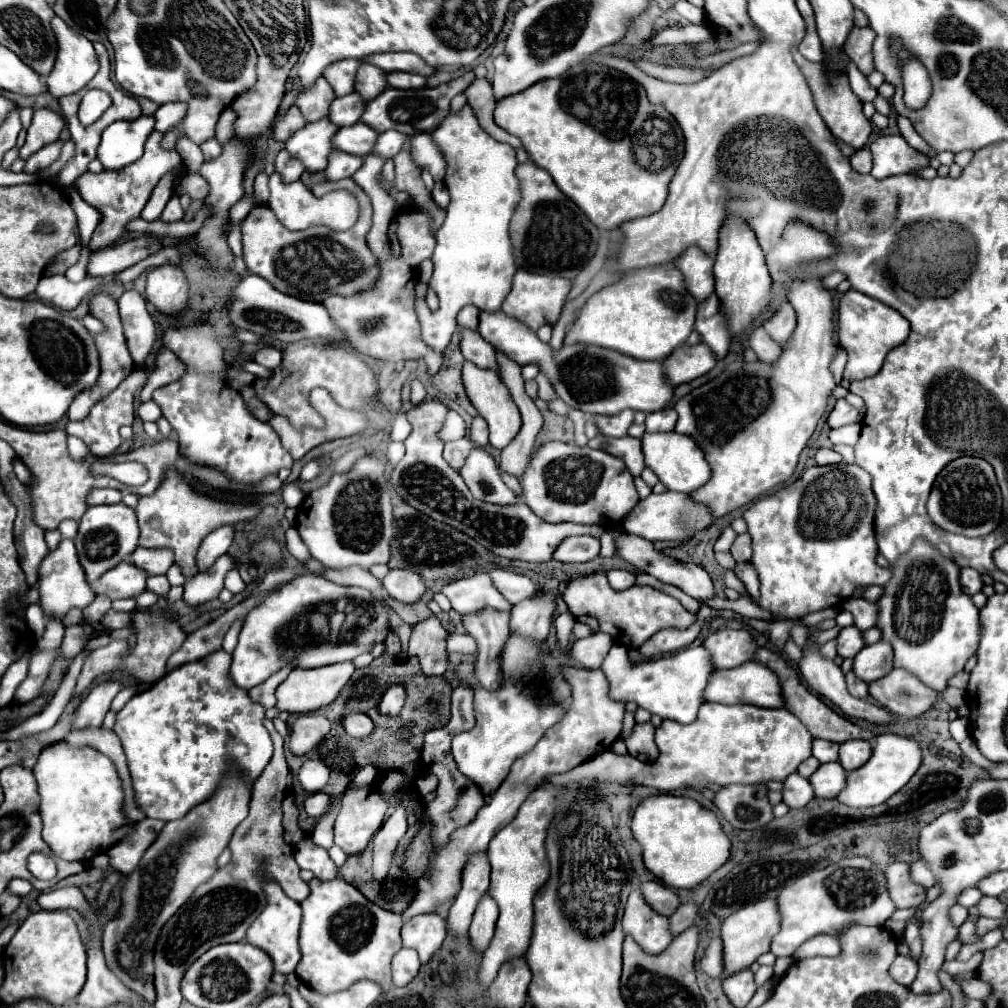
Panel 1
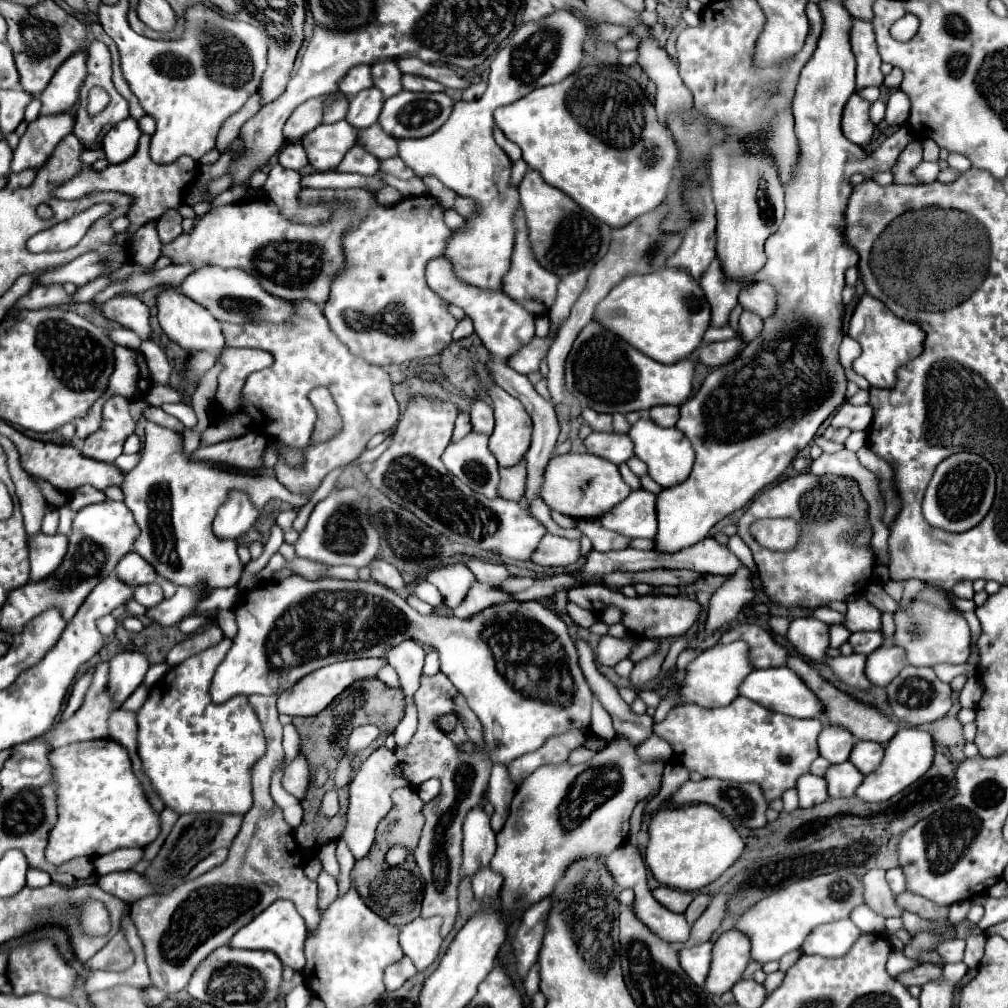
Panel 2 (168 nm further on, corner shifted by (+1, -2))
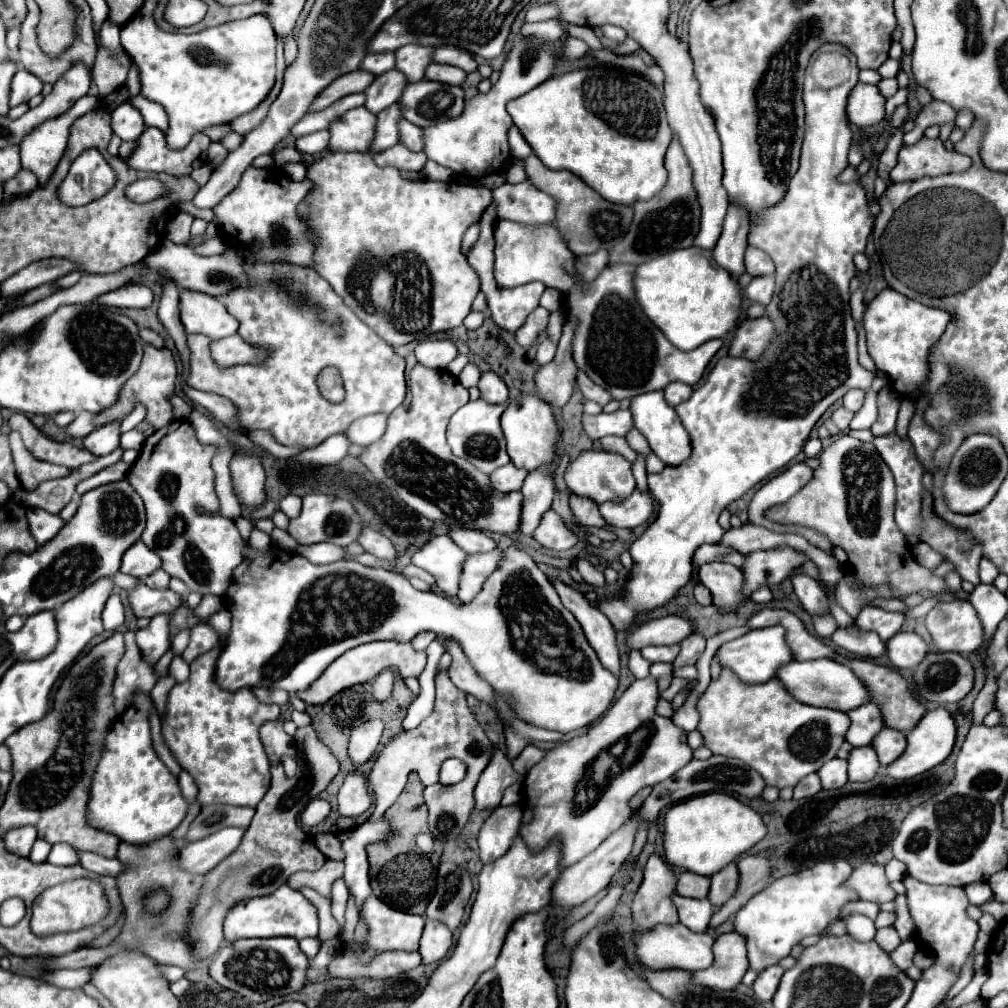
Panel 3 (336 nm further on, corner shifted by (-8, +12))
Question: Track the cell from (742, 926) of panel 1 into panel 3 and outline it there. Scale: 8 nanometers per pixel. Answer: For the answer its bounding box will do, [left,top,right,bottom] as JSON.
[693,932,749,990]

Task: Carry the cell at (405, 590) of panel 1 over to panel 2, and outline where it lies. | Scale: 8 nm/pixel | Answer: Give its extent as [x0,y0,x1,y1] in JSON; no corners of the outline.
[368,558,404,590]

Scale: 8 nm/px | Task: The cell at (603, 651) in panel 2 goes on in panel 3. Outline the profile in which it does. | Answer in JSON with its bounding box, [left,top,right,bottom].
[627,616,691,650]

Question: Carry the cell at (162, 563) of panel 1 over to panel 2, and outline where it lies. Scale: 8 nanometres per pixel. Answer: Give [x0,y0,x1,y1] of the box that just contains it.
[116,552,158,586]

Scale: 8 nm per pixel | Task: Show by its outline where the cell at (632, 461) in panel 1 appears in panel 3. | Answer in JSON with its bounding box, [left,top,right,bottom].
[583,410,633,440]

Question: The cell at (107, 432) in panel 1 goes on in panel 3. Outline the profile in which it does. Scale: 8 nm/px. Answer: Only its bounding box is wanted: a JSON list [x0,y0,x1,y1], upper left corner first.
[83,420,121,456]

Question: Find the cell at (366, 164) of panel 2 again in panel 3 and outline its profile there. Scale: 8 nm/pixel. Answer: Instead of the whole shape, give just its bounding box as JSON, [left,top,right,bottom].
[369,104,401,152]

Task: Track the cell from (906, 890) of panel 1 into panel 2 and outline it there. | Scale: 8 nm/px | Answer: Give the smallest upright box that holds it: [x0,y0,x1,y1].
[862,870,902,918]

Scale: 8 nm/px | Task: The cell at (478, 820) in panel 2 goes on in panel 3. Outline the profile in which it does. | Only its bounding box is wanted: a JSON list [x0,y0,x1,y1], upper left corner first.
[475,750,521,812]

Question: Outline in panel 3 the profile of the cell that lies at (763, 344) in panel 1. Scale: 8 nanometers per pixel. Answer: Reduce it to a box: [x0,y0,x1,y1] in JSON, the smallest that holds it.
[745,276,775,306]

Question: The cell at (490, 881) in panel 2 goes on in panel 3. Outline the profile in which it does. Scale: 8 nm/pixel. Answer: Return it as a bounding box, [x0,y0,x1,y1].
[479,804,523,864]

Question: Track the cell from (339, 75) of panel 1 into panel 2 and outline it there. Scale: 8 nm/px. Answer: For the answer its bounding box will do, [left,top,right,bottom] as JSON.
[340,66,372,96]

